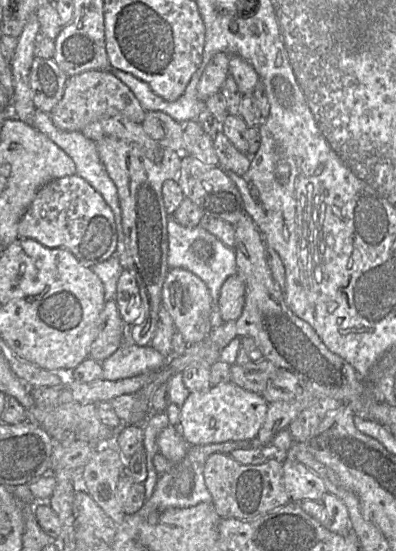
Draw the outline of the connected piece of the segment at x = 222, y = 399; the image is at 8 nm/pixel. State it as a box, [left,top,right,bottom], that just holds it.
[178,382,268,445]

